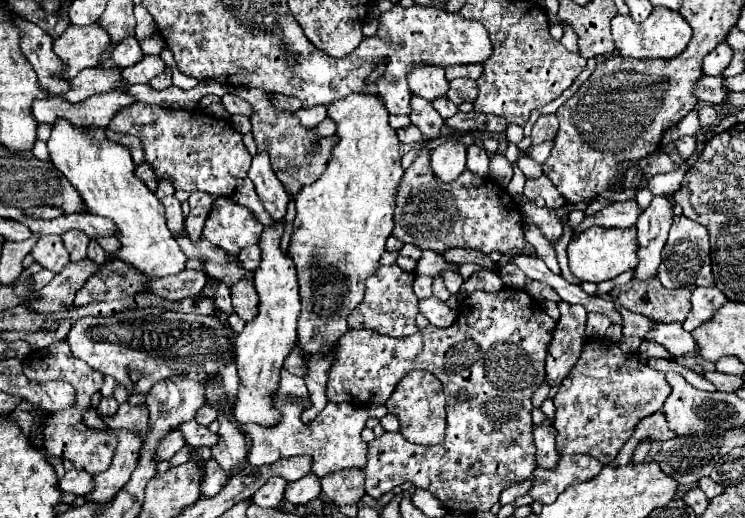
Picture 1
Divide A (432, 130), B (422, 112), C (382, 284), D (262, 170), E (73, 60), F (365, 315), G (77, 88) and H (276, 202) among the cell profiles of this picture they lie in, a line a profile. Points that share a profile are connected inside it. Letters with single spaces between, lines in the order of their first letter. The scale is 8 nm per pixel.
A B
C F
D H
E
G

